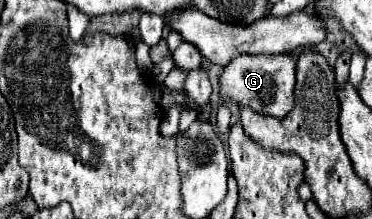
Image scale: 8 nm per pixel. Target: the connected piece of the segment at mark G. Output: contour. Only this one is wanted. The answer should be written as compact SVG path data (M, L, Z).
M243 54L233 58L221 68L219 76L223 102L247 106L263 116L283 118L293 108L293 86L295 86L295 58L291 54L281 56L255 56Z

